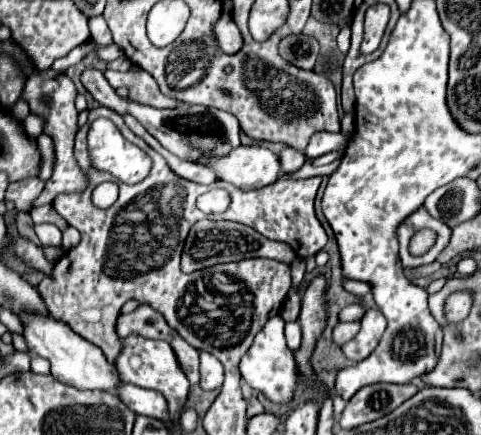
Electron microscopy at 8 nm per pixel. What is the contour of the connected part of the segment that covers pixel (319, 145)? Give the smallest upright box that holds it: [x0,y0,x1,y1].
[305,132,345,158]

